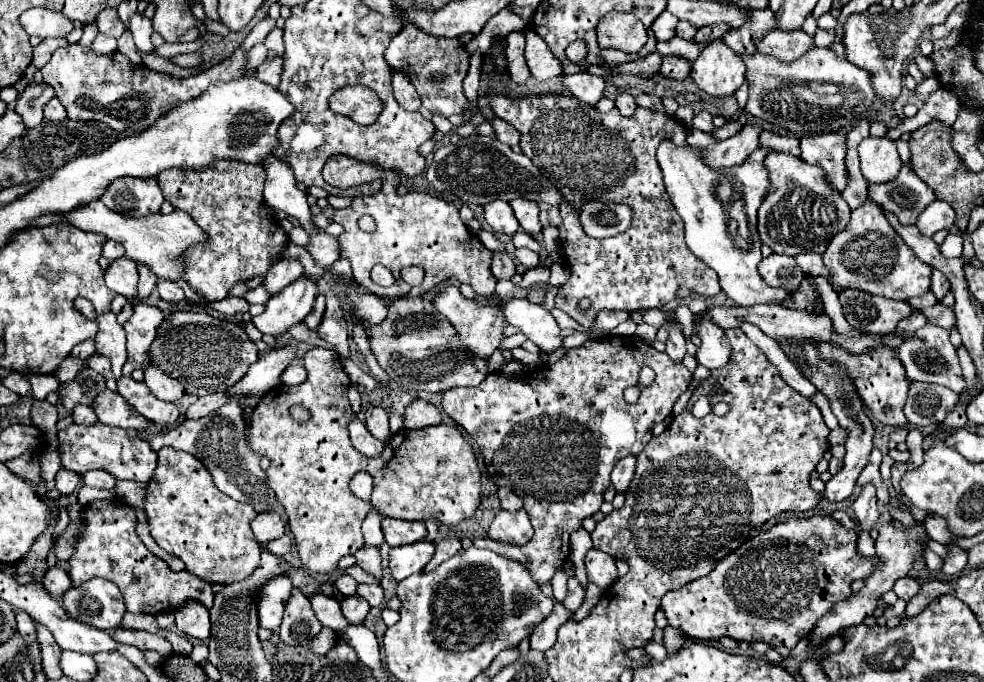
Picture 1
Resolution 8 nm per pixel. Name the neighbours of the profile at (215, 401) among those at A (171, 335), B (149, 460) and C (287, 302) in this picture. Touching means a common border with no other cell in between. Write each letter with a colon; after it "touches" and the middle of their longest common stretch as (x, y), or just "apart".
A: touches (212, 393)
B: apart
C: apart

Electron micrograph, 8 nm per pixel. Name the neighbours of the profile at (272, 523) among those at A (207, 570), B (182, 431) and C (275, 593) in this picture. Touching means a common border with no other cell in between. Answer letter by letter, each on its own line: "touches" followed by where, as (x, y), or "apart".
A: touches (252, 533)
B: touches (267, 511)
C: apart

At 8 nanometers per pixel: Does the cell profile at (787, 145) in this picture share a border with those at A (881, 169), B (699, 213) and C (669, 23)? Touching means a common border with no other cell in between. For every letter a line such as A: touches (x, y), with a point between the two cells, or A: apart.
A: apart
B: touches (767, 148)
C: apart

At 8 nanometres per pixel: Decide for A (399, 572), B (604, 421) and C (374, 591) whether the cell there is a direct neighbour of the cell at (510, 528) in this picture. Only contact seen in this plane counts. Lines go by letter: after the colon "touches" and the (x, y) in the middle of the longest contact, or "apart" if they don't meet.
A: apart
B: touches (517, 545)
C: apart

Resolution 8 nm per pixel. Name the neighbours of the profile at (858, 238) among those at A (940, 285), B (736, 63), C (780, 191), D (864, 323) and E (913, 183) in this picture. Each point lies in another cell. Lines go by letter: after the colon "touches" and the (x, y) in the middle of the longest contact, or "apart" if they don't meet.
A: touches (930, 279)
B: apart
C: touches (839, 232)
D: touches (875, 294)
E: touches (876, 203)

